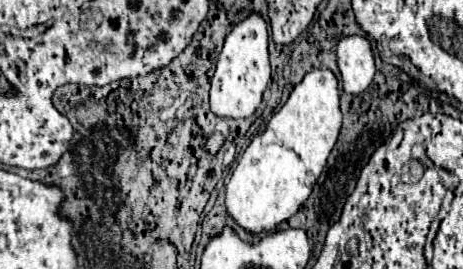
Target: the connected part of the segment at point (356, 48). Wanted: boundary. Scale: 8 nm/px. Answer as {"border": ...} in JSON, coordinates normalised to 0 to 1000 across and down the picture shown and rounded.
{"border":[[[745,134],[728,164],[728,238],[749,349],[780,349],[810,275],[801,164],[784,134]]]}

